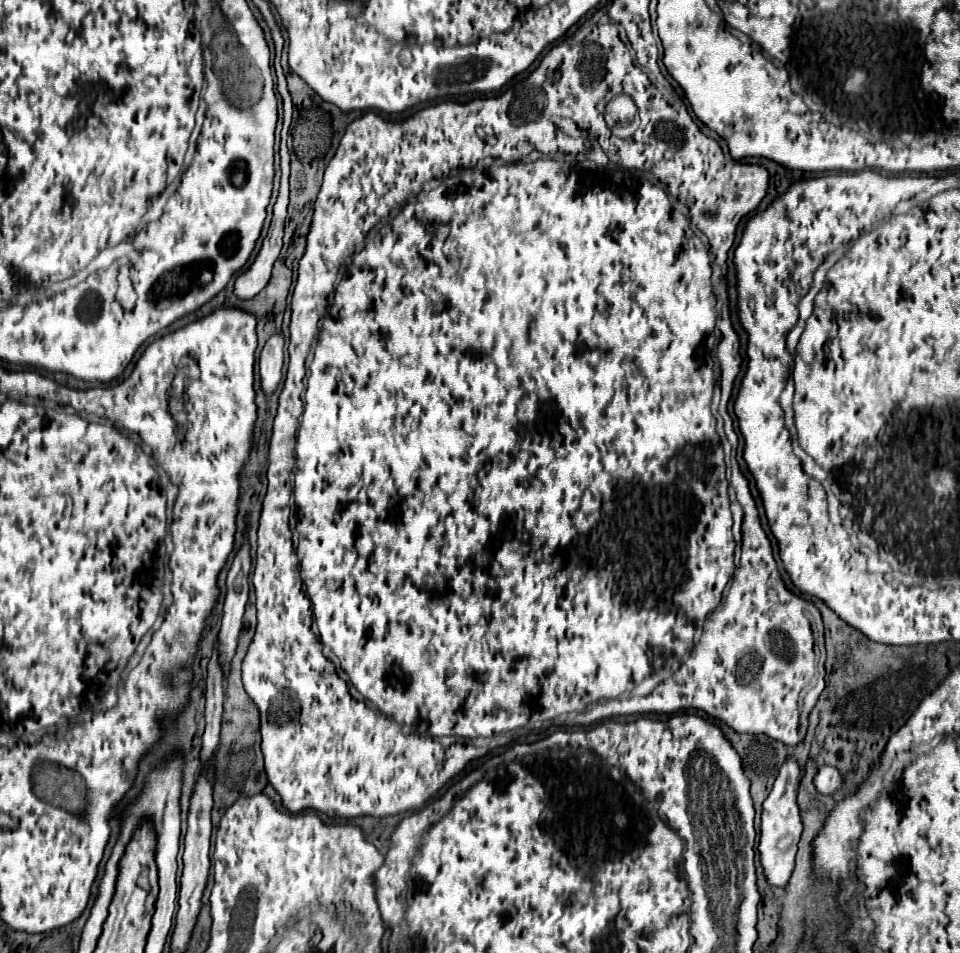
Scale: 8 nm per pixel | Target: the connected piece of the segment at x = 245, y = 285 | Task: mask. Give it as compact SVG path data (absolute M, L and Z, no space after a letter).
M283 172L281 176L281 190L279 198L273 206L273 220L267 232L267 238L263 240L263 246L255 258L255 262L245 270L237 282L235 282L235 296L237 298L253 298L257 292L261 292L269 278L271 278L271 268L279 256L281 250L281 238L283 238L283 226L287 218L287 202L289 202L289 172Z

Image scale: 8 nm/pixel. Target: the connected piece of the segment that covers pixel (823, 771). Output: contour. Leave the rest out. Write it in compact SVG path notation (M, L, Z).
M823 764L823 766L817 768L813 784L815 784L817 792L821 792L821 794L833 794L841 786L841 774L839 774L837 768L833 768L829 764Z

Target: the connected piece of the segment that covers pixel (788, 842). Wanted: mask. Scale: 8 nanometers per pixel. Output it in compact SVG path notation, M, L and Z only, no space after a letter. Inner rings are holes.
M785 760L785 764L779 770L779 776L773 784L771 794L763 802L763 814L761 814L761 836L759 836L759 860L763 866L763 874L767 884L771 886L787 886L789 876L795 868L795 854L797 854L797 842L803 830L801 818L799 818L799 806L797 806L797 788L799 788L801 772L795 760Z

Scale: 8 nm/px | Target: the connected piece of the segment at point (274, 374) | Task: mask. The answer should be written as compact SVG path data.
M275 332L265 342L259 356L259 368L261 368L261 386L267 394L271 394L281 380L281 368L283 368L283 334L281 332Z

